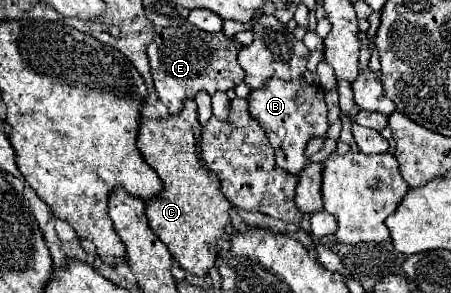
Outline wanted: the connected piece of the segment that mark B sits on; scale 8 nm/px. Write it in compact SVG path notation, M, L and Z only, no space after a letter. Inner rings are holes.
M270 78L270 82L266 82L260 90L250 92L248 108L250 108L252 118L256 118L260 122L260 126L264 126L264 130L270 138L270 144L276 150L276 166L280 166L282 170L286 170L294 176L298 176L306 164L324 162L324 158L328 158L336 150L336 142L326 136L328 110L326 110L326 102L324 102L324 92L318 84L308 84L304 78L292 80L292 82L284 82L280 78ZM314 136L322 136L324 146L314 156L308 158L308 156L304 156L304 152L306 152L308 142Z

